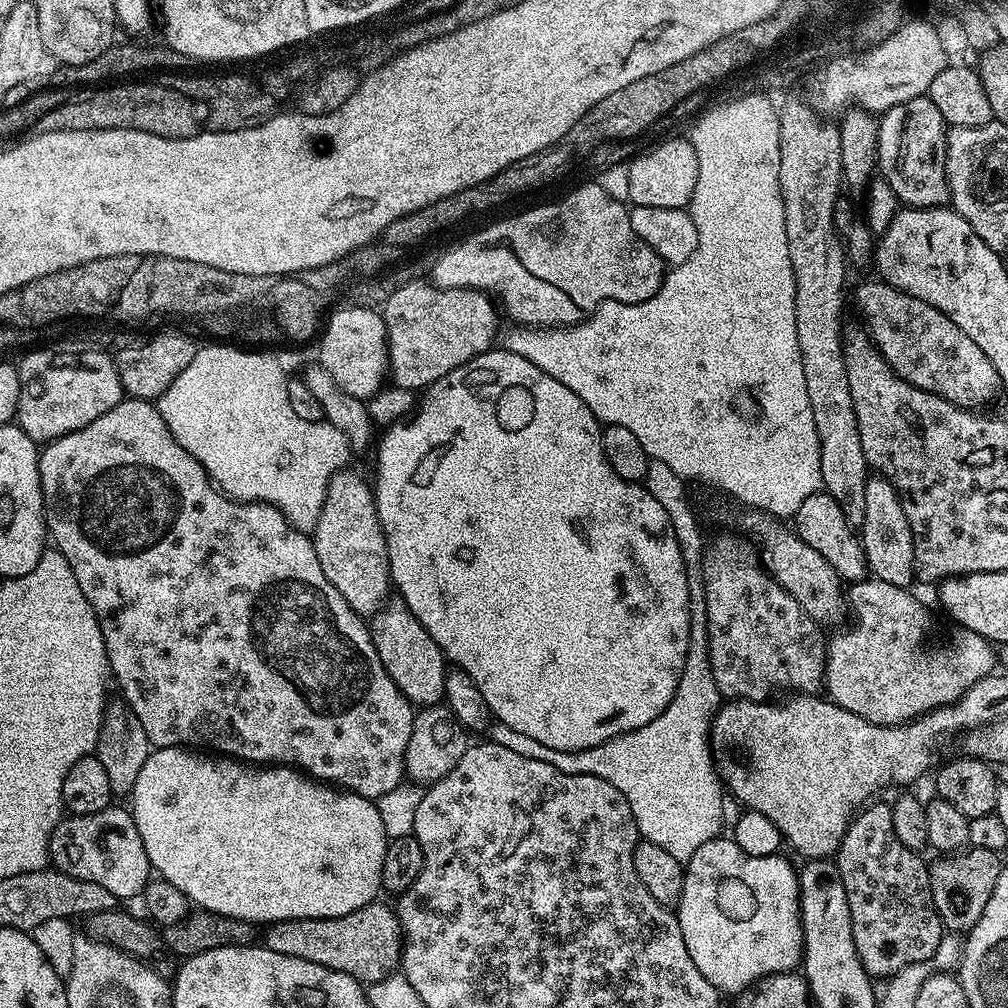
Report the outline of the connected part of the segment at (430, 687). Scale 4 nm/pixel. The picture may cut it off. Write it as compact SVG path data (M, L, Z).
M396 598L385 603L384 607L371 617L370 631L374 650L378 650L378 658L382 666L386 666L386 674L402 690L402 694L413 706L427 706L441 703L444 699L444 673L446 657L444 651L426 634L426 630L414 618L414 614L404 601Z

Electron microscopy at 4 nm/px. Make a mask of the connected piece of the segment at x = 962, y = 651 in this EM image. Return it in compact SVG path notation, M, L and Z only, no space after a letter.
M875 578L855 581L847 589L846 600L851 615L852 612L856 615L856 624L827 641L822 681L823 687L828 687L827 699L850 710L850 714L866 718L866 722L907 724L925 712L953 704L962 698L962 694L966 694L966 690L970 690L970 686L974 686L974 682L993 675L997 667L997 649L986 638L973 632L957 631L957 636L952 640L952 648L923 648L924 635L928 632L928 612L923 602L915 600L910 593L908 588L890 586L890 582Z

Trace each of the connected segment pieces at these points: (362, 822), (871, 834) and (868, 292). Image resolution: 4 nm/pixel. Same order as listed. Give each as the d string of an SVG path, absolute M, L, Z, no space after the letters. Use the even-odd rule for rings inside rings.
M187 747L156 748L149 751L146 766L142 766L142 771L138 773L138 782L134 782L130 811L155 875L178 886L178 890L182 890L182 894L186 894L197 909L206 912L217 912L231 920L246 920L253 926L267 926L280 920L302 918L342 918L342 914L354 914L354 910L362 910L362 906L373 903L379 897L376 895L381 895L382 892L382 862L386 862L389 838L376 809L376 801L368 800L357 792L341 790L327 782L317 782L291 766L253 766L236 758L217 758Z
M891 803L875 804L865 807L848 825L834 863L846 886L858 958L869 976L889 978L911 963L930 959L946 929L934 907L925 857L898 842Z
M873 278L857 286L856 308L860 311L859 319L866 325L868 336L882 354L882 358L886 358L892 371L898 373L906 383L930 394L938 394L960 408L973 410L988 406L984 404L990 403L1002 391L1000 375L998 370L994 370L994 362L990 362L990 358L982 354L979 346L974 346L974 341L966 338L966 334L962 334L962 330L958 330L958 326L954 326L954 322L950 322L950 318L946 318L942 310L922 302L922 298L914 298L894 286L885 284L879 278Z

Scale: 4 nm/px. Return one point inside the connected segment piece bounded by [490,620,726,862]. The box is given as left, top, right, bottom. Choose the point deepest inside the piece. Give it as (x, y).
(665, 771)

